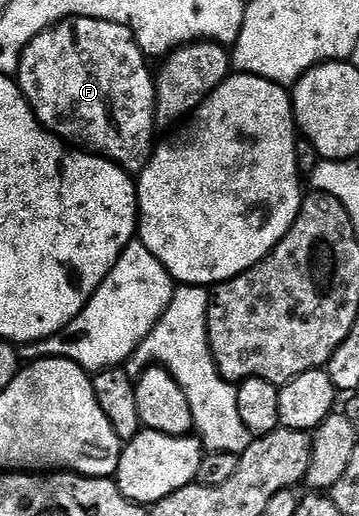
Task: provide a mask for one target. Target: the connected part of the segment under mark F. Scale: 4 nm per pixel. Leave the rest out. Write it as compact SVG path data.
M80 17L77 19L67 19L54 27L42 32L39 36L32 38L28 42L28 46L22 52L20 64L16 79L18 89L24 94L24 98L32 106L32 110L36 114L36 118L46 128L57 136L59 140L66 141L67 145L73 146L75 149L83 152L89 152L95 156L105 156L113 164L119 164L125 172L131 174L141 174L146 168L146 163L150 160L150 154L156 147L156 139L154 140L154 132L156 133L156 121L154 119L154 108L158 105L158 90L156 87L156 76L148 65L148 57L142 52L141 46L133 36L132 29L117 25L116 22L93 20L90 17Z

